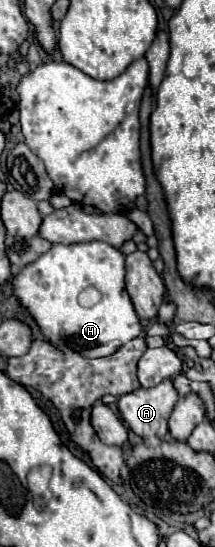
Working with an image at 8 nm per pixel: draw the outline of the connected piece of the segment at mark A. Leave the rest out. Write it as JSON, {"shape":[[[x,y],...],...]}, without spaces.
{"shape":[[[172,379],[156,387],[138,387],[118,399],[118,411],[124,423],[140,437],[164,437],[168,433],[168,417],[178,403]]]}

